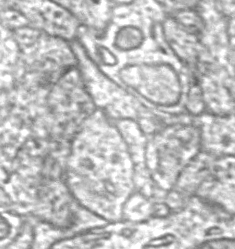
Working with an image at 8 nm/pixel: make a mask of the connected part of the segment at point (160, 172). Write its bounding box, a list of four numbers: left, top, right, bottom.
[146,124,201,203]

